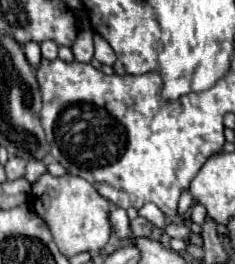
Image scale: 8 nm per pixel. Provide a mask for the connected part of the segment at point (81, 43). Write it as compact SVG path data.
M80 30L78 32L78 38L72 46L72 52L74 52L74 58L76 62L90 62L92 60L92 54L94 54L94 32L92 30Z

